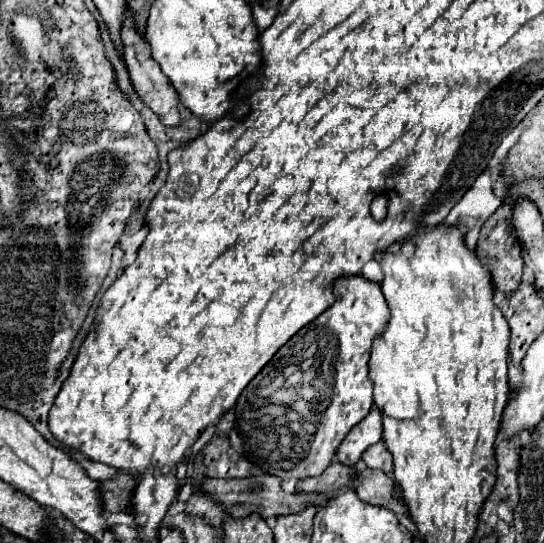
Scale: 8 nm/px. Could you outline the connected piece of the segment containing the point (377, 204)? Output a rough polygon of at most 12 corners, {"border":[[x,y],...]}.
{"border":[[384,192],[372,200],[370,212],[376,222],[382,222],[388,212]]}

